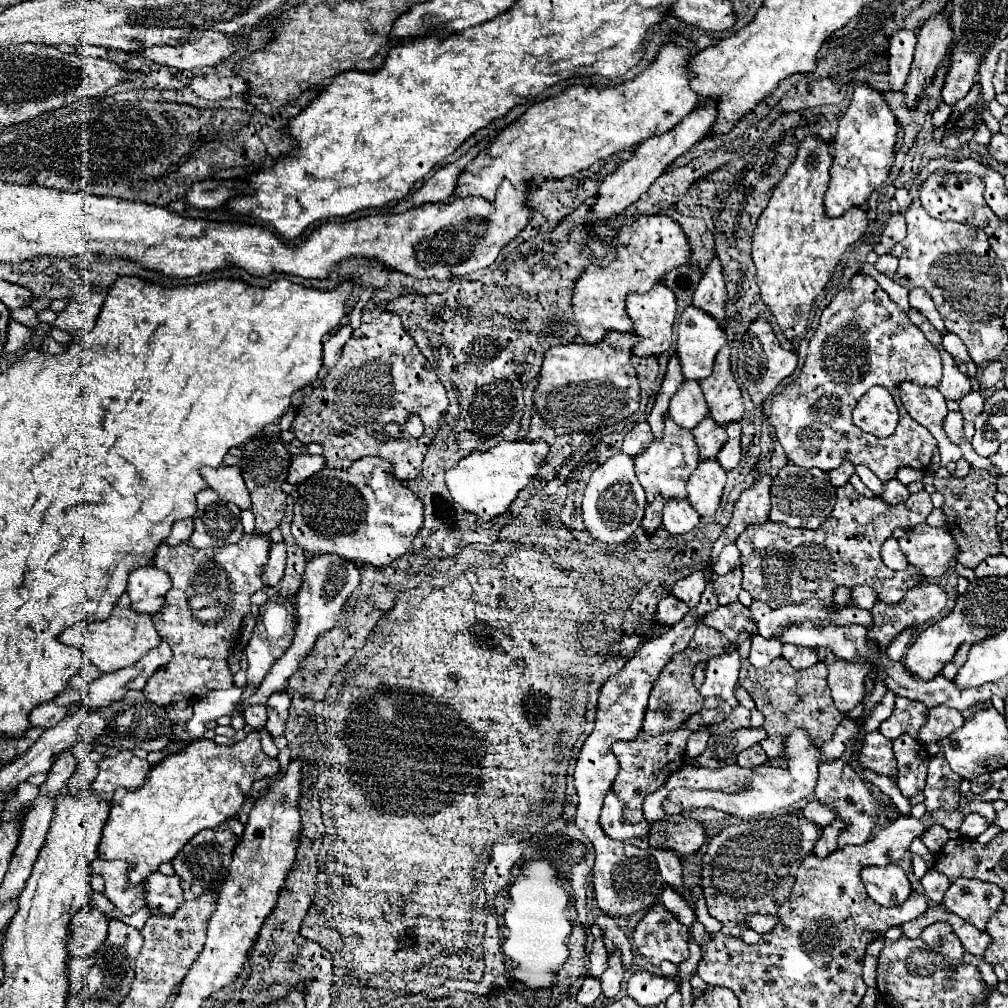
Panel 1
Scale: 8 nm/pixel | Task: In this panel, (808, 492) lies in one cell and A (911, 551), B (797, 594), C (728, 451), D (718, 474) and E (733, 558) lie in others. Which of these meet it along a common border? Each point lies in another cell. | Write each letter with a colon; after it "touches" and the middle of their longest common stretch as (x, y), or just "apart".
A: apart
B: touches (804, 527)
C: apart
D: apart
E: apart

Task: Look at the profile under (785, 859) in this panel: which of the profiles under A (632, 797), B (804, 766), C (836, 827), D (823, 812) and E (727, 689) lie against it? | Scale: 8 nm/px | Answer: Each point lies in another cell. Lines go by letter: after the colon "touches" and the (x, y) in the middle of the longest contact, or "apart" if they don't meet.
A: apart
B: touches (765, 816)
C: touches (817, 840)
D: touches (810, 821)
E: apart

